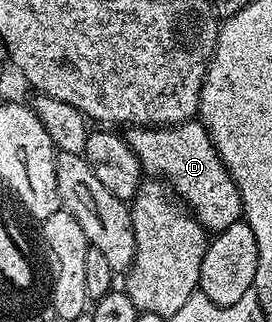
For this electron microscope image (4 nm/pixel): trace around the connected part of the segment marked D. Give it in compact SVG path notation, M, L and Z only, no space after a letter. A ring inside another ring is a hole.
M191 119L165 127L134 127L125 138L138 156L143 174L165 181L173 196L185 204L203 229L215 234L243 220L240 191L228 175L201 120Z

